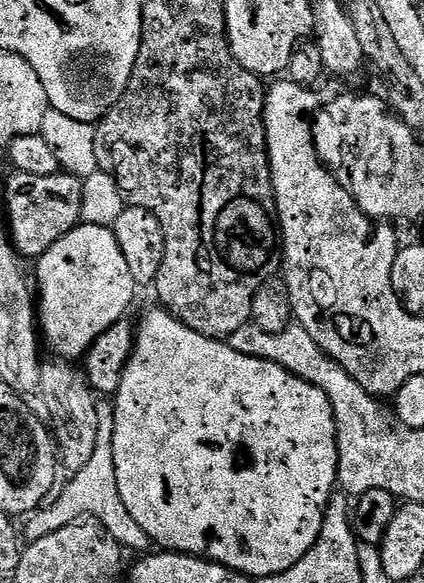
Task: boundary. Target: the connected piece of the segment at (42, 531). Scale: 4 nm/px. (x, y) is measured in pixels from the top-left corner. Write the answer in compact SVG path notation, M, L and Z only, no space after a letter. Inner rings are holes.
M98 400L95 404L96 415L98 417L98 431L96 433L96 445L94 447L93 455L89 459L89 463L80 470L80 472L71 475L70 481L62 490L60 496L55 500L52 506L47 505L37 509L25 519L25 526L22 526L22 536L27 543L40 541L44 537L48 537L52 533L56 533L62 528L66 528L70 524L75 524L86 517L97 520L97 523L103 528L103 531L121 547L126 547L132 550L140 551L140 554L145 553L151 547L151 540L149 536L142 531L142 526L134 521L130 516L130 512L126 510L126 506L122 505L121 495L118 494L117 478L114 476L113 464L113 414L115 412L115 405L108 400Z

